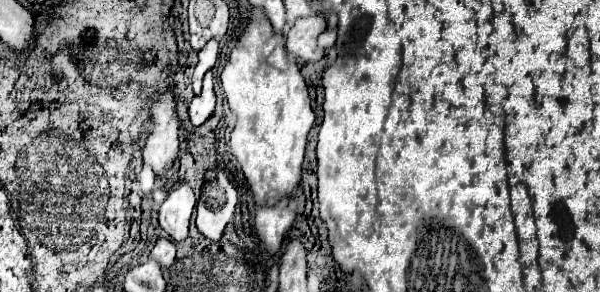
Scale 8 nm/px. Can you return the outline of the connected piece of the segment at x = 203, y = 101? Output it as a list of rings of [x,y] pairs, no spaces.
[[[213,71],[205,73],[203,79],[203,91],[201,95],[195,95],[189,105],[189,119],[193,125],[205,123],[215,109],[215,91],[213,91]]]

